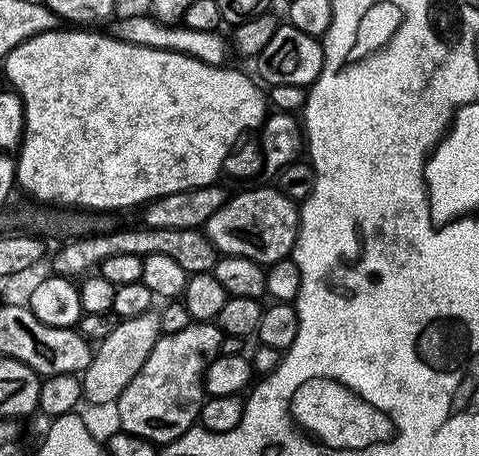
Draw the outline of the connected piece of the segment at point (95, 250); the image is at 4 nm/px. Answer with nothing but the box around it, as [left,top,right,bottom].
[51,225,218,281]

